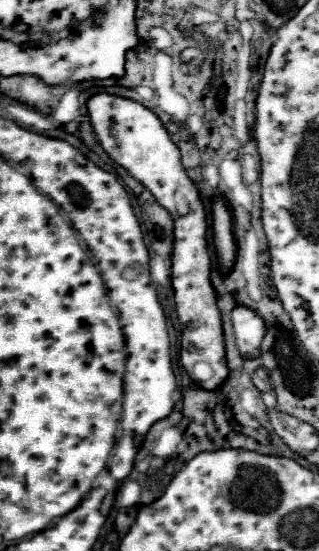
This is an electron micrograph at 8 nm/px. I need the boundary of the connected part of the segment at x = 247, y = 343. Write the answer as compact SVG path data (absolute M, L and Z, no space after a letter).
M234 307L232 324L236 333L236 345L244 357L260 357L260 343L264 339L264 319L250 307Z

